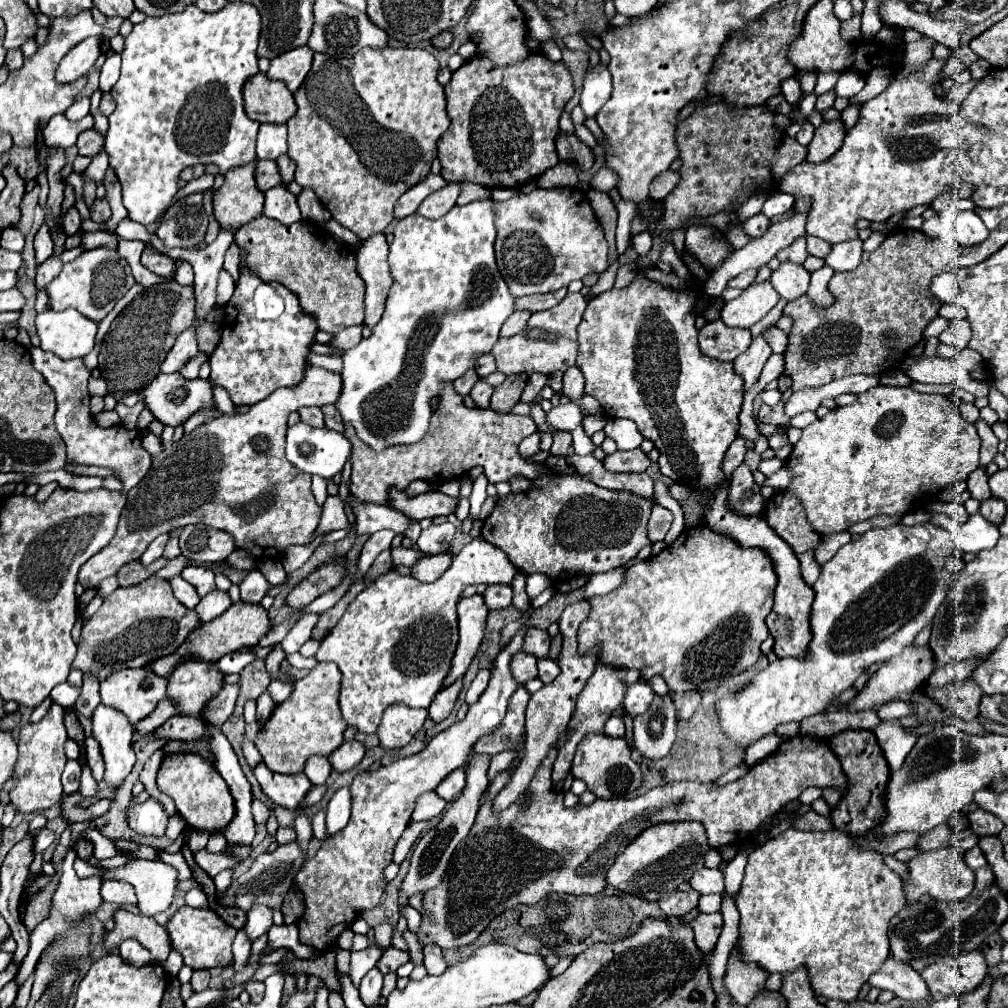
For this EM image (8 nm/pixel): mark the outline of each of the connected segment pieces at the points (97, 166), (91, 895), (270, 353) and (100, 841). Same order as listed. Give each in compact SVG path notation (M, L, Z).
M102 151L102 153L98 153L96 157L92 157L92 163L90 163L90 167L88 167L84 173L88 173L88 179L90 179L92 183L100 185L100 183L104 181L106 169L108 169L108 155L106 155L106 151Z
M70 849L68 855L66 855L66 859L64 859L64 867L62 867L62 875L60 875L60 881L58 881L58 889L56 889L56 893L54 893L54 897L52 897L50 915L30 933L30 951L28 951L28 955L24 957L24 961L22 961L22 965L20 965L20 971L18 971L18 975L16 975L16 983L18 983L18 985L22 985L22 983L30 977L30 973L34 971L36 961L38 961L40 955L42 955L42 951L50 945L50 941L54 941L56 935L64 933L72 923L80 921L82 917L94 913L94 911L98 909L98 905L102 903L100 889L102 885L101 876L104 873L104 868L97 868L98 870L94 875L80 879L80 877L74 873L74 867L72 867L72 863L74 863L76 857L78 857L76 851Z
M240 271L240 283L230 303L226 305L226 313L220 323L222 341L208 359L212 369L210 379L230 393L234 405L254 405L266 399L270 393L274 393L276 387L296 385L302 379L302 373L308 365L306 355L310 353L310 343L314 341L314 335L318 331L314 317L304 313L298 305L298 297L288 289L284 289L284 285L280 283L274 283L274 289L286 301L284 313L274 321L256 319L252 295L258 283L260 283L258 277Z
M86 827L86 829L80 833L80 837L94 843L94 857L100 859L100 861L102 861L102 859L108 859L108 857L112 857L112 855L122 853L122 851L116 849L116 845L114 845L112 839L104 837L104 835L102 835L98 829L94 829L94 827Z

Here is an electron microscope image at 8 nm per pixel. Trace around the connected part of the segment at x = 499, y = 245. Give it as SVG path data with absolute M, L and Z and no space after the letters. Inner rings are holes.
M572 187L534 189L528 195L516 195L504 203L494 203L496 209L496 263L514 297L550 293L568 287L570 281L582 279L588 273L604 273L610 265L608 243L604 229L598 223L584 191Z

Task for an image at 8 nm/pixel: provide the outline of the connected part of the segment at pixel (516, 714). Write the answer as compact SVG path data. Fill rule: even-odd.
M518 687L510 697L504 721L488 737L480 737L480 741L476 741L476 745L472 747L472 753L498 755L500 751L522 751L522 739L526 735L524 711L528 705L528 697L530 693L524 687Z

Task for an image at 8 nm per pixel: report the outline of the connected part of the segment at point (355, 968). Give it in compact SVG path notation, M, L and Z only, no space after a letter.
M372 945L364 951L352 951L352 963L350 963L350 979L352 983L358 987L360 985L360 979L372 969L376 967L378 959L382 957L384 949L378 947L378 945Z

